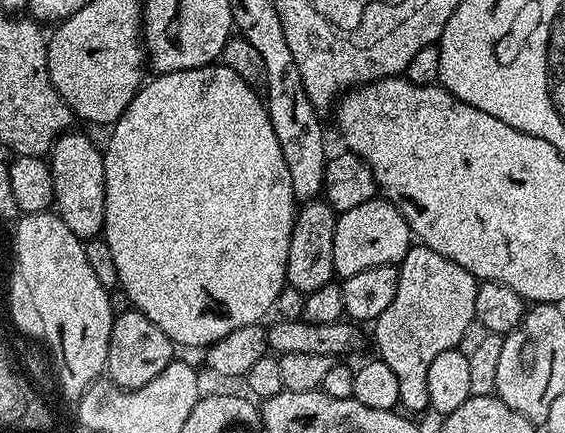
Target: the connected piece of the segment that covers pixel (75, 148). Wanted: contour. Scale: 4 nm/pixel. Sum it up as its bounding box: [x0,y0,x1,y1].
[50,133,106,239]

